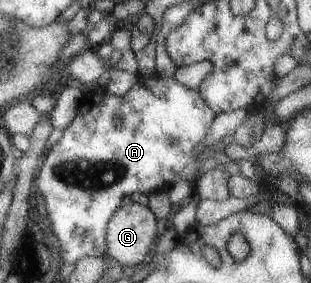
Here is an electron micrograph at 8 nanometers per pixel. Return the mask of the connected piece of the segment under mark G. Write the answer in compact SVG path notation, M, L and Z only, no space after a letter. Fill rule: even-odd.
M136 202L120 205L106 225L105 254L123 267L144 263L151 253L157 235L155 216L147 206Z

